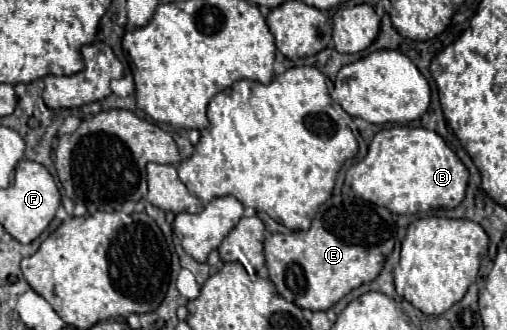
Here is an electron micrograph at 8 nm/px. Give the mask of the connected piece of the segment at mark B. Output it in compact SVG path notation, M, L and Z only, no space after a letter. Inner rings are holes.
M387 128L375 134L367 156L351 166L345 183L357 196L395 214L426 213L440 208L455 208L463 202L469 172L445 140L427 128Z

